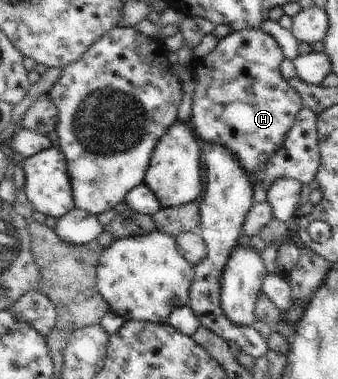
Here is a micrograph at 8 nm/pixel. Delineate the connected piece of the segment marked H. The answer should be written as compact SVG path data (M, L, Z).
M259 28L244 29L221 39L216 49L204 59L197 59L193 67L196 91L191 108L191 125L196 138L202 139L206 145L215 142L228 147L240 159L240 165L253 184L260 181L260 173L268 165L270 155L280 149L284 135L296 119L296 113L303 107L300 95L283 79L280 65L284 59L282 47L274 37Z

